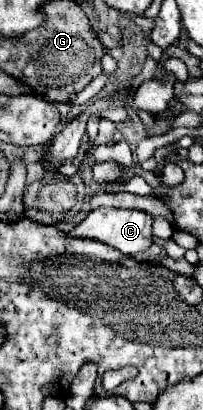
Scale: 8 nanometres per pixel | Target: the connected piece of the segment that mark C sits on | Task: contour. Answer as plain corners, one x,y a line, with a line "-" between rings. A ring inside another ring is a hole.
95,208
87,214
87,218
75,226
69,234
71,236
79,236
79,238
93,238
93,240
99,240
115,250
119,250
121,254
125,256
133,256
137,252
143,252
143,250
149,250
155,242
153,242
153,216
147,214
147,212
141,212
141,210
125,210
125,208

